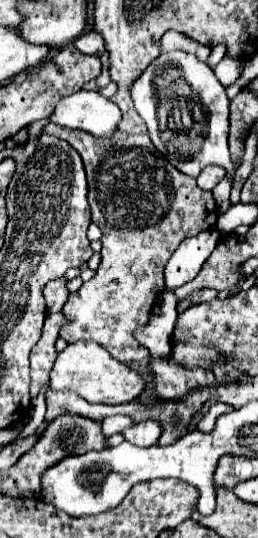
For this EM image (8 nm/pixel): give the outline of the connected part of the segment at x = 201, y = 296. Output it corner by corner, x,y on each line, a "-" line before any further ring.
212,289
196,291
196,293
192,293
188,299
184,299
184,301
180,301
180,303
178,303
178,313
186,311
186,309
188,309
188,307
192,307
192,305
198,305
198,303
210,301
210,299
214,299
214,297
216,297
216,291
212,291

